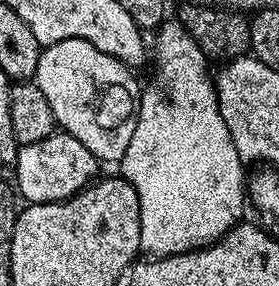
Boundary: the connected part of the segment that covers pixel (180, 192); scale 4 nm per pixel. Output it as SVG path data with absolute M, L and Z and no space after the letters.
M175 19L168 20L158 30L157 36L155 73L159 76L160 87L167 92L167 98L159 93L142 94L133 139L129 139L129 147L125 147L125 155L117 163L118 168L123 168L120 169L122 177L131 184L133 191L137 191L141 215L139 248L155 259L192 253L220 241L234 225L244 220L243 205L245 209L247 197L243 173L245 162L239 157L229 127L225 127L225 119L221 119L215 83L212 74L207 74L209 61L200 42Z

